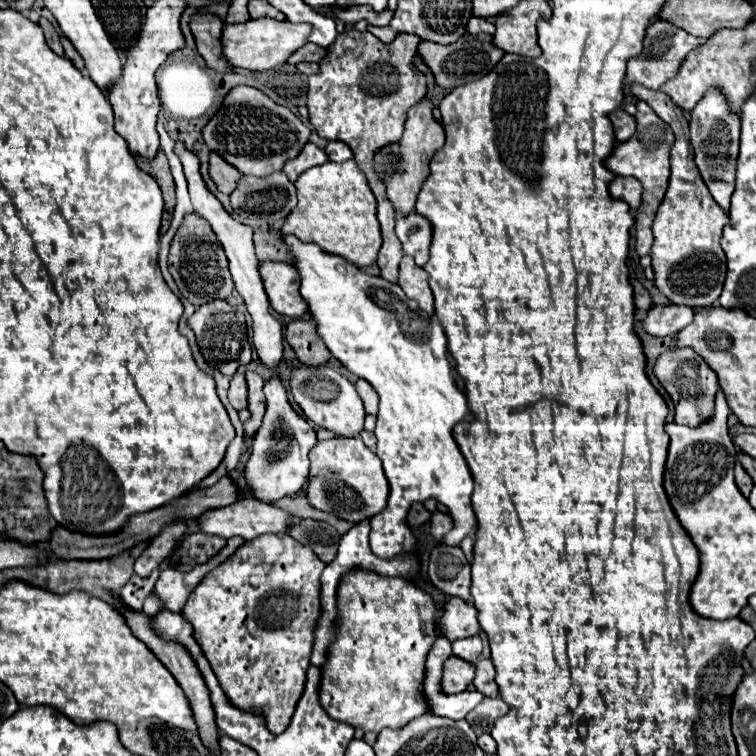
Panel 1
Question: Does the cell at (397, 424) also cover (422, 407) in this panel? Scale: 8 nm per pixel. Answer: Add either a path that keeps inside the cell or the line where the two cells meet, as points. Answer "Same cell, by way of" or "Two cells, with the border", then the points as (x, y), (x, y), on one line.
Same cell, by way of (408, 420), (417, 410)

